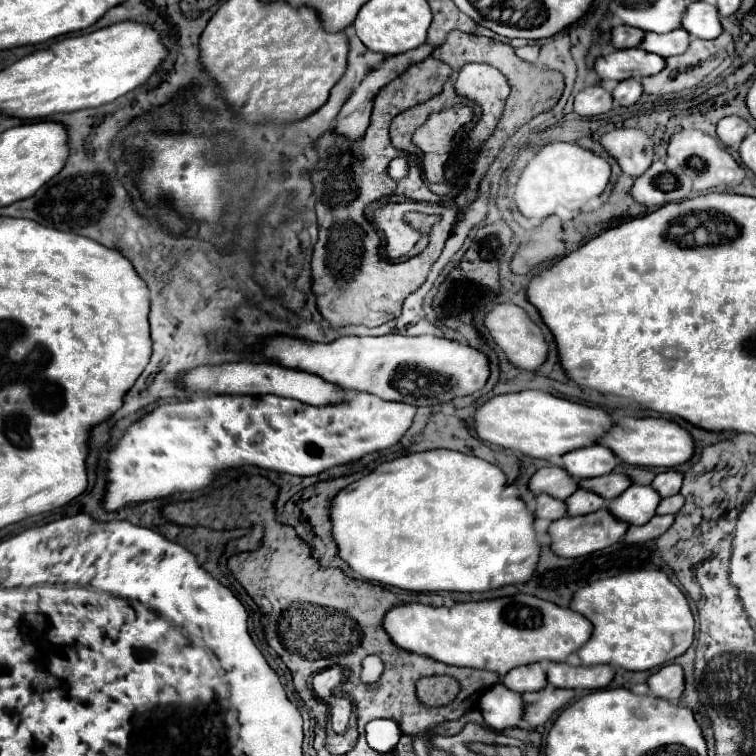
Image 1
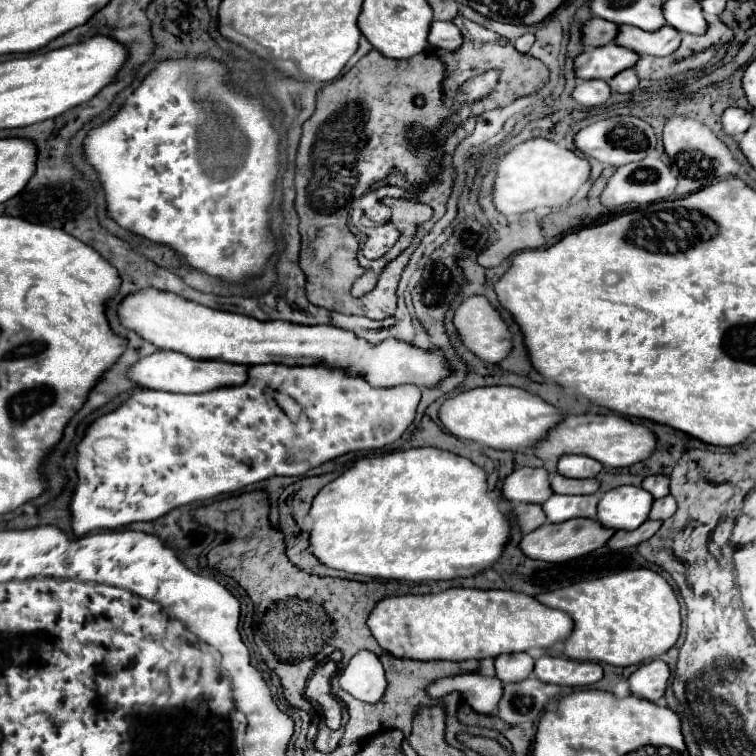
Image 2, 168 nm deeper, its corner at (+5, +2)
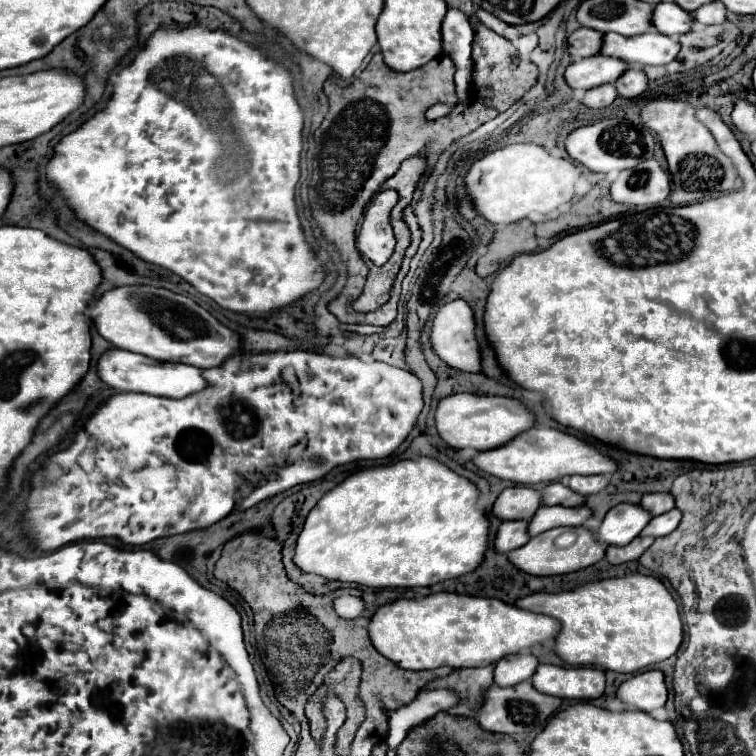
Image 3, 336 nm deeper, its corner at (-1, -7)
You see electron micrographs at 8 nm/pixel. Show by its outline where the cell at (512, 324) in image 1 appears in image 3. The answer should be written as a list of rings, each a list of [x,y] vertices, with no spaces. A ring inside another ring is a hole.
[[[464,300],[448,302],[436,312],[430,326],[430,346],[434,354],[450,368],[464,370],[464,372],[480,372],[480,354],[478,354],[478,342],[474,336],[474,314]]]

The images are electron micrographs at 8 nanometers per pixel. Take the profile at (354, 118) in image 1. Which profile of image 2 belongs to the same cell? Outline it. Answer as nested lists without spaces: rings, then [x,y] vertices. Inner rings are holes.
[[[434,21],[432,27],[430,27],[428,43],[430,43],[432,49],[456,51],[458,45],[462,43],[462,35],[456,29],[456,25],[452,25],[450,21]]]

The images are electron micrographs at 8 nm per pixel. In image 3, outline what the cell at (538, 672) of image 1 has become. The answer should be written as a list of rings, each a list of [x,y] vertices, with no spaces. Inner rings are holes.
[[[510,654],[502,658],[494,668],[494,682],[502,688],[516,686],[518,682],[530,680],[538,668],[538,658],[532,654]]]

